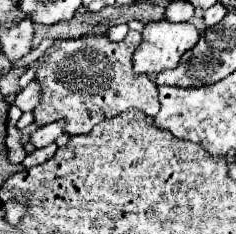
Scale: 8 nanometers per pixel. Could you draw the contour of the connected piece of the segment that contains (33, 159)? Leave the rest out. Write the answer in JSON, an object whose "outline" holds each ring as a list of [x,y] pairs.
{"outline":[[[49,144],[49,146],[45,146],[45,148],[39,148],[39,150],[31,152],[31,154],[27,154],[27,158],[23,160],[23,164],[25,164],[25,168],[37,166],[37,164],[41,164],[41,162],[53,158],[55,152],[57,152],[57,144]]]}

